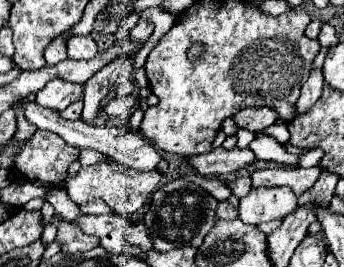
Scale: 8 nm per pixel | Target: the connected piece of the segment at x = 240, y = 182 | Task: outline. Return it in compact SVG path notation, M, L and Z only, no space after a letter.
M237 177L233 181L225 181L227 187L241 199L243 195L247 195L247 191L251 191L251 179L249 177Z

